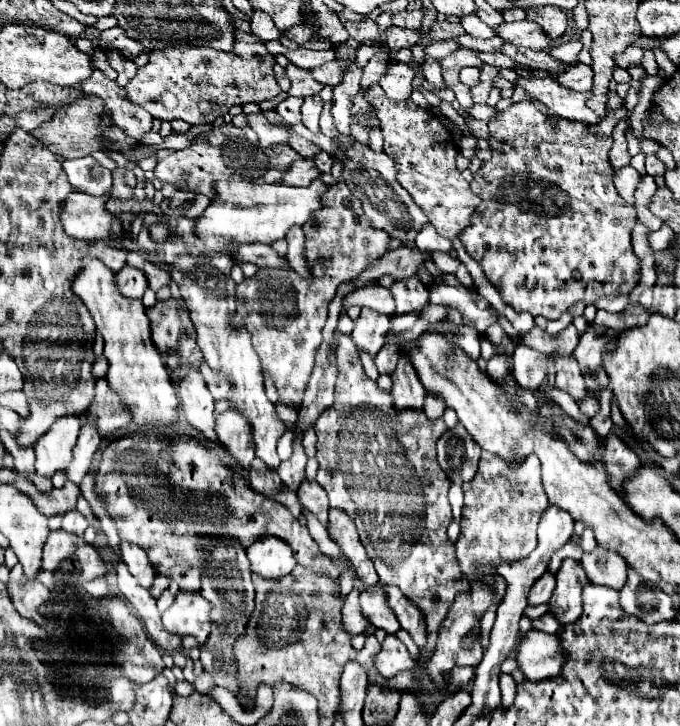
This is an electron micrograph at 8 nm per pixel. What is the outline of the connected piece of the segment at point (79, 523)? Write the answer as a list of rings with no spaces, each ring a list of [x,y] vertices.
[[[69,511],[63,515],[63,523],[61,523],[61,529],[67,531],[67,533],[73,533],[73,535],[83,535],[85,529],[87,529],[87,519],[79,513],[79,511]]]

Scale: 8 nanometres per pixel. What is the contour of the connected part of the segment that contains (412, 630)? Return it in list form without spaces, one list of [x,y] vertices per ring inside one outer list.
[[[383,587],[383,591],[391,611],[399,617],[401,629],[405,629],[413,637],[413,641],[419,647],[423,647],[427,643],[427,629],[421,611],[411,601],[405,601],[405,597],[401,597],[401,591],[397,587]]]

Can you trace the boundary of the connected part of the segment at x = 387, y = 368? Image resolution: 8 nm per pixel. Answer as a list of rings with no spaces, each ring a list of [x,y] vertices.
[[[385,347],[379,351],[379,355],[375,357],[375,365],[379,369],[381,375],[391,375],[393,369],[395,369],[395,363],[397,363],[397,357],[393,355],[391,347]]]

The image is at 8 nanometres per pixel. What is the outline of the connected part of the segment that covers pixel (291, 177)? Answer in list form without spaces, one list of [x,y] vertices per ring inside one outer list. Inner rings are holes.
[[[299,159],[291,165],[289,173],[285,173],[283,177],[283,185],[293,185],[293,187],[305,187],[311,185],[311,181],[315,181],[321,175],[321,171],[317,169],[313,159]]]

